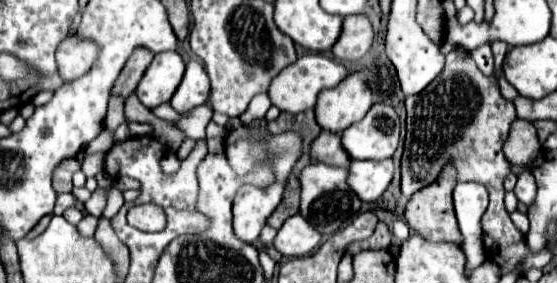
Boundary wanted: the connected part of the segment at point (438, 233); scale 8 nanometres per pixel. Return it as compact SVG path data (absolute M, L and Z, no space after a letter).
M446 164L444 170L440 172L440 176L436 178L436 182L428 184L426 188L418 190L416 194L412 194L412 198L406 204L406 222L412 230L416 230L420 236L426 236L428 240L446 240L446 242L456 242L462 244L462 236L456 224L456 216L454 216L454 206L452 206L452 190L456 186L456 168L452 164Z

